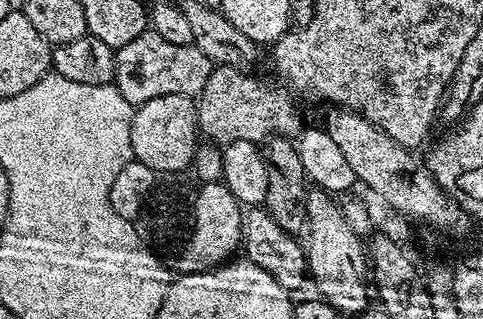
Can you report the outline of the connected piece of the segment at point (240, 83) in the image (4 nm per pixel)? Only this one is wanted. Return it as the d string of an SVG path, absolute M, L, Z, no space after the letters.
M213 66L206 85L196 99L196 126L207 142L217 145L234 141L261 144L271 135L299 136L300 115L280 87L271 87L238 67Z

